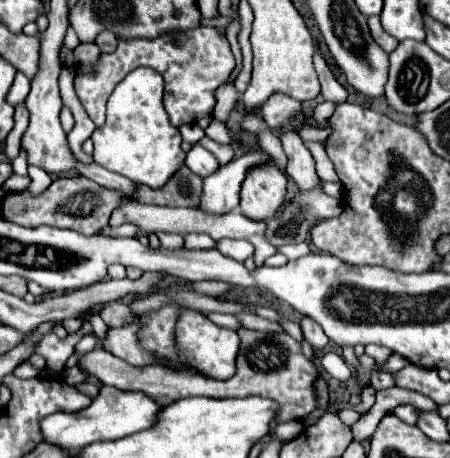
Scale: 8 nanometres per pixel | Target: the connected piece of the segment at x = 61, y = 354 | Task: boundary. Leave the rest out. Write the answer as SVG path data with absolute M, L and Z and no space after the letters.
M83 320L83 328L81 328L81 332L71 334L71 336L67 336L65 340L57 338L55 334L47 334L47 336L37 344L37 350L35 350L35 352L41 354L41 356L45 356L45 360L47 360L47 368L49 368L49 370L53 370L53 372L61 372L61 370L65 368L67 358L73 354L75 344L81 340L81 336L91 334L91 332L93 332L93 330L91 330L89 320Z

